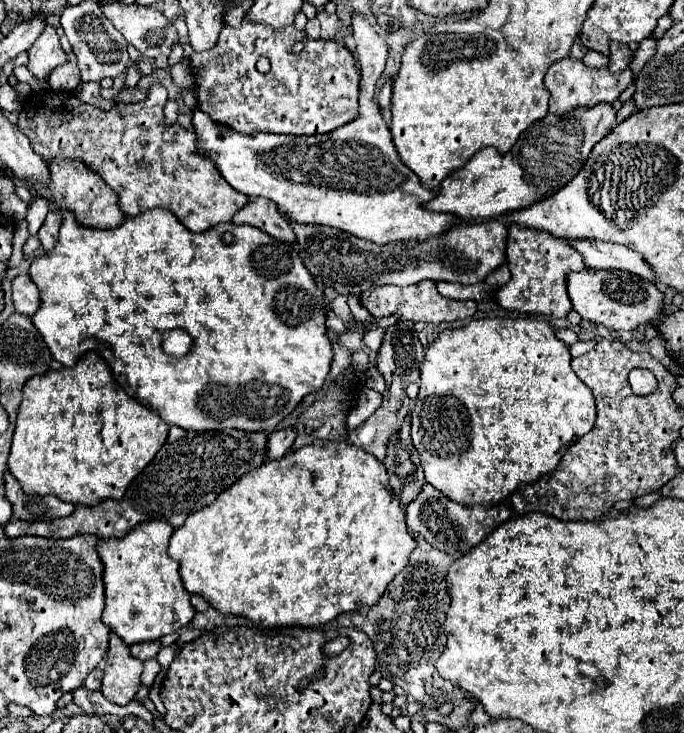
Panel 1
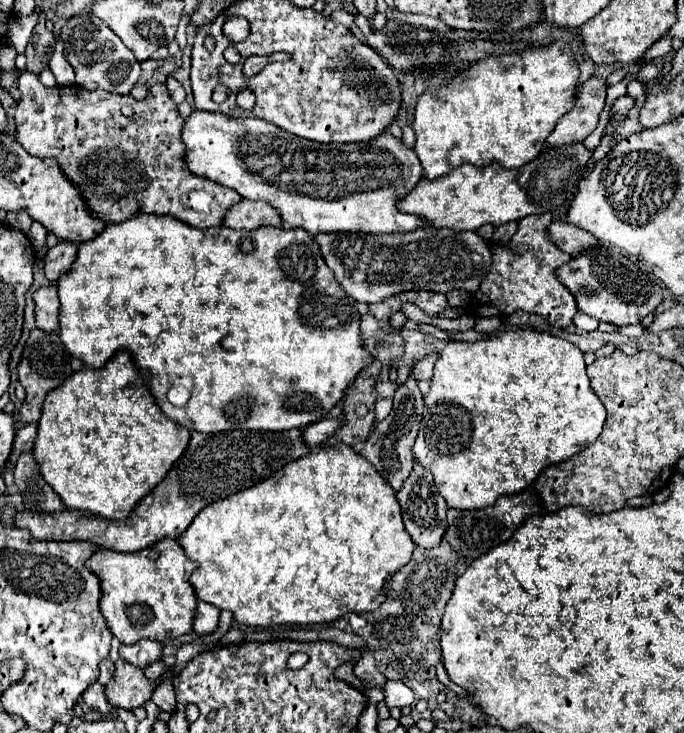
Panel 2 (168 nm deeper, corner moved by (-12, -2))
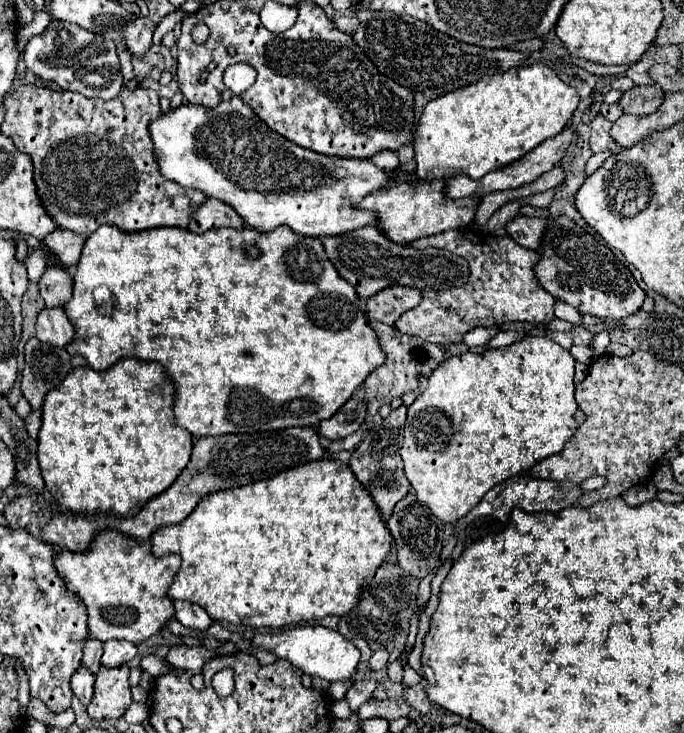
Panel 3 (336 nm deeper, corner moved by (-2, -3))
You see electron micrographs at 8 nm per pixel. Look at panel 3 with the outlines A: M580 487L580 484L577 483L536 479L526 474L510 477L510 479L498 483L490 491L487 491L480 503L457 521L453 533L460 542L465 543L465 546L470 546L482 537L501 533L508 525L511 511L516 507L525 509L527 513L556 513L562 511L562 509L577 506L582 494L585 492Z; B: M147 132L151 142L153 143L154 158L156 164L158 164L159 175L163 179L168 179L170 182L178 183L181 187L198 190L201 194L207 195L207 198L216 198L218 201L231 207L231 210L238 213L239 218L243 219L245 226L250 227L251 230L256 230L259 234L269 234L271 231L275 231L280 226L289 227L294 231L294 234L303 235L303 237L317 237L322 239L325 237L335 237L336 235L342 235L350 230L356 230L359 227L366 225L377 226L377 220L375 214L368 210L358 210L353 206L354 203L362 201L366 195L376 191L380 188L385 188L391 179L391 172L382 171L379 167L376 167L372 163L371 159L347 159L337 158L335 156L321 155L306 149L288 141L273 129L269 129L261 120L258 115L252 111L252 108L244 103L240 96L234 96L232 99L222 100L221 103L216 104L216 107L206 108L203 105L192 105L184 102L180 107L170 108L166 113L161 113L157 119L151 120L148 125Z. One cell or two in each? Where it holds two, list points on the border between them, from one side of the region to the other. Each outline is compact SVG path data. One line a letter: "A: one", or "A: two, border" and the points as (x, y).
A: one
B: one

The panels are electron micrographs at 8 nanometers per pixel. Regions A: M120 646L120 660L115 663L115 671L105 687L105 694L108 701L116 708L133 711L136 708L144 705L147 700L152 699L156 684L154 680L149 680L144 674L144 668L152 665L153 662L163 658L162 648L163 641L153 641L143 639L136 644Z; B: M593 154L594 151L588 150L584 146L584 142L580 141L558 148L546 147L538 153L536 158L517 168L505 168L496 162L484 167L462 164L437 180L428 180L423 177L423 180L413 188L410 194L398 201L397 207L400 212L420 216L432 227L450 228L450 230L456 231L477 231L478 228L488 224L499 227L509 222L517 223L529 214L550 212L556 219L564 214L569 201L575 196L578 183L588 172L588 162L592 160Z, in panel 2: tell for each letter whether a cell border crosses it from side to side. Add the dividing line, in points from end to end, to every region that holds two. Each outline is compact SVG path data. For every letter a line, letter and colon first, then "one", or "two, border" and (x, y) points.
A: two, border (120, 658), (137, 665), (143, 671)
B: one

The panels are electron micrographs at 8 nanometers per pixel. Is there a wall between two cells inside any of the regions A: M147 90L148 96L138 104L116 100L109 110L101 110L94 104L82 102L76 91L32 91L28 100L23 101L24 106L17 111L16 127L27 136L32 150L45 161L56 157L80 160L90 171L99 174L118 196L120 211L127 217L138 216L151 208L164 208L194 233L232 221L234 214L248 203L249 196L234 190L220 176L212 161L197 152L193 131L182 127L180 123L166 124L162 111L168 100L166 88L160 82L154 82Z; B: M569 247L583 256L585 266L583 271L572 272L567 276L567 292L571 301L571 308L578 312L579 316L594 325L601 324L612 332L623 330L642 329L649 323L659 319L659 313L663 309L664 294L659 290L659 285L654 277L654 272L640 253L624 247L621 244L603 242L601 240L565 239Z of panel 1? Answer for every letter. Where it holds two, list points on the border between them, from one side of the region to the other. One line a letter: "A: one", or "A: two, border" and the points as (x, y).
A: one
B: two, border (587, 267), (629, 271), (632, 274), (643, 276), (656, 283)

